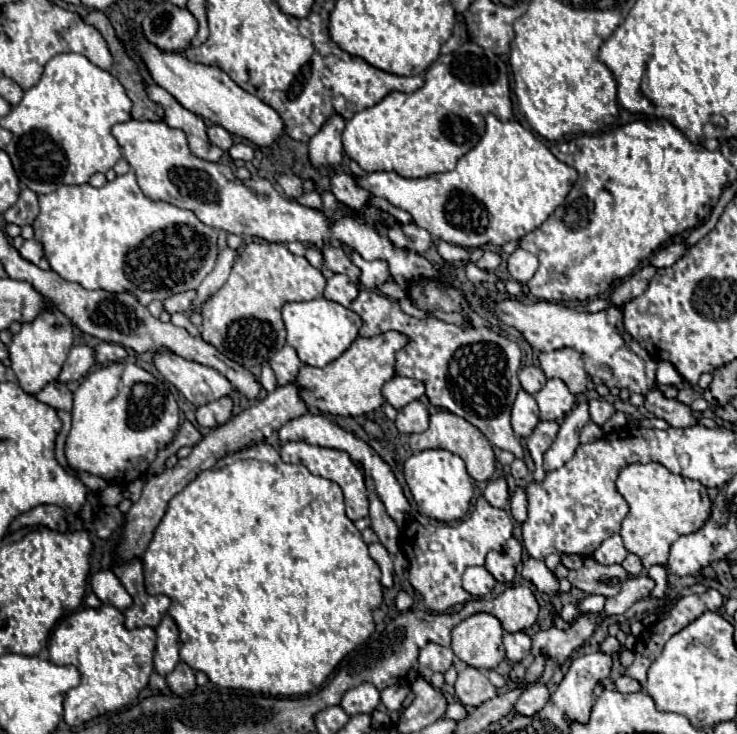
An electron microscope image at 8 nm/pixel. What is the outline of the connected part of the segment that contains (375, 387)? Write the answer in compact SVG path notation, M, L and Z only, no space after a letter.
M388 331L378 337L358 337L336 361L328 363L322 369L304 365L294 379L294 385L300 389L300 399L310 407L322 413L340 415L340 417L358 417L378 409L382 399L382 387L394 377L394 355L406 345L406 337L400 333Z

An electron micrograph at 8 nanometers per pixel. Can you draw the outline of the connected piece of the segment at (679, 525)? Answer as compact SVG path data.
M650 461L646 465L626 465L618 475L616 487L630 505L630 511L622 521L620 537L626 551L640 557L644 569L656 563L664 565L672 543L678 541L682 535L702 529L712 513L712 501L702 483L674 475L660 463Z

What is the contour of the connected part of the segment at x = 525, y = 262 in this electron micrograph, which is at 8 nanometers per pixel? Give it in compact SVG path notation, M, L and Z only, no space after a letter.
M516 249L508 257L508 271L522 285L526 285L532 279L532 275L538 269L538 265L540 265L538 257L532 255L532 253L528 253L528 251L524 251L524 249Z

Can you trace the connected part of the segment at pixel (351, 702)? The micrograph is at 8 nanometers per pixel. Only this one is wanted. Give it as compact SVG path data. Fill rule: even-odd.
M364 683L364 685L358 685L356 689L350 689L342 697L342 709L348 715L360 715L360 713L370 715L380 707L380 701L382 701L380 691L372 683Z

